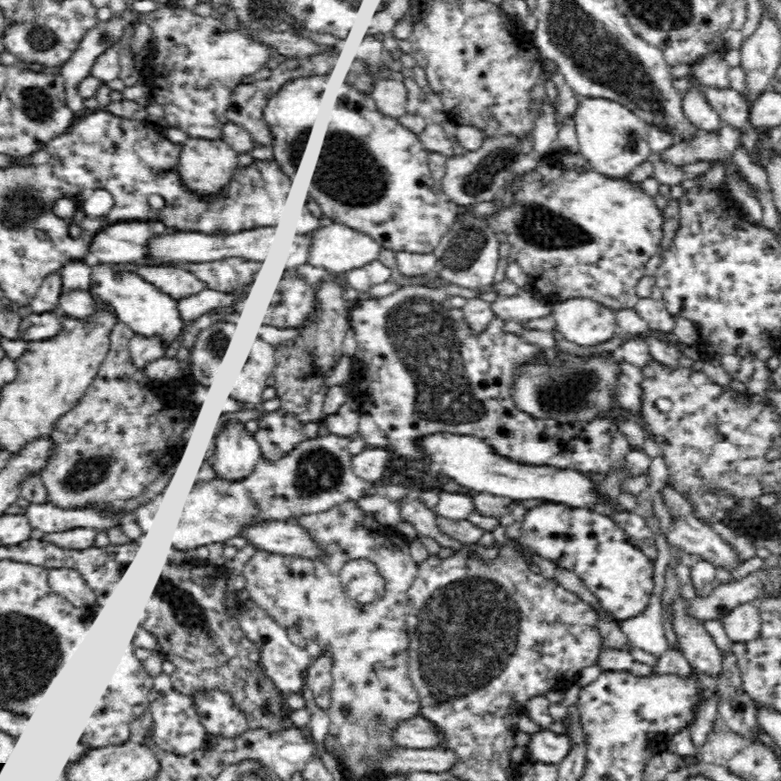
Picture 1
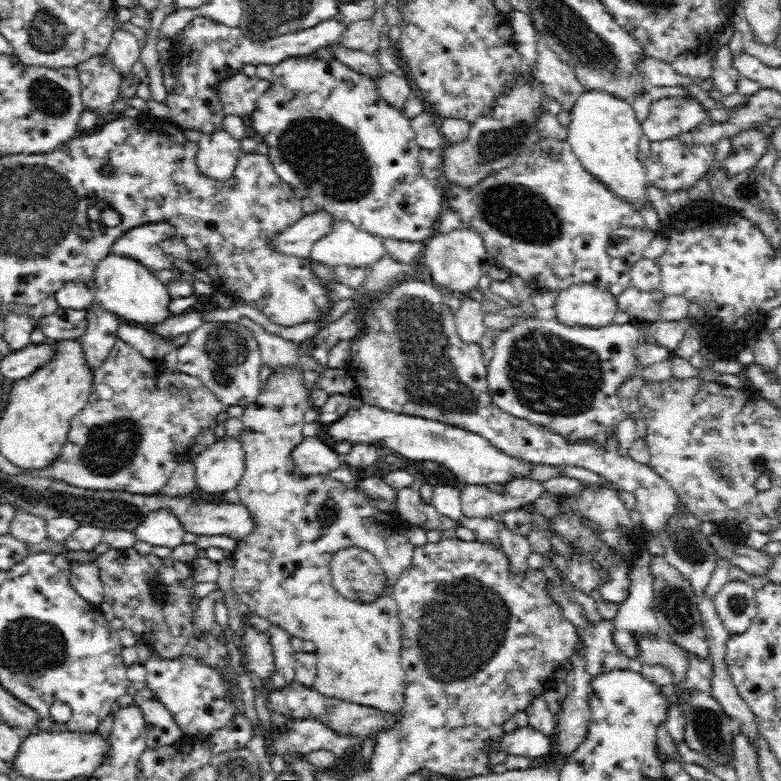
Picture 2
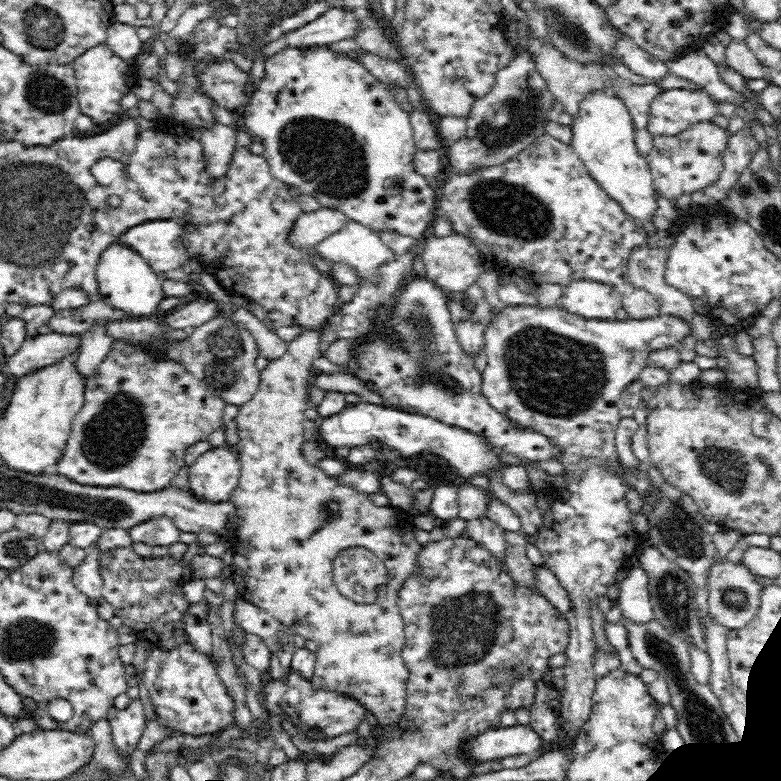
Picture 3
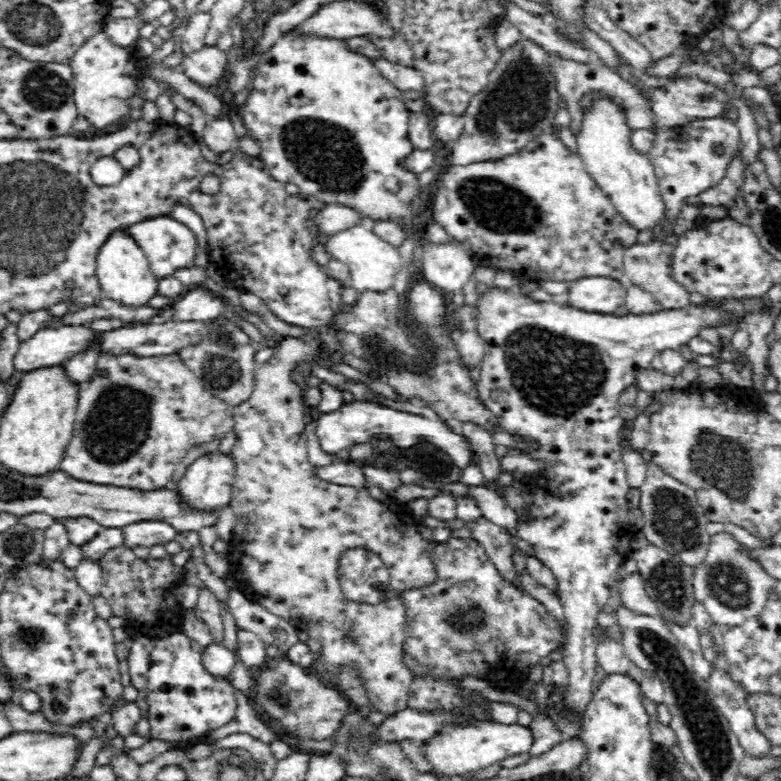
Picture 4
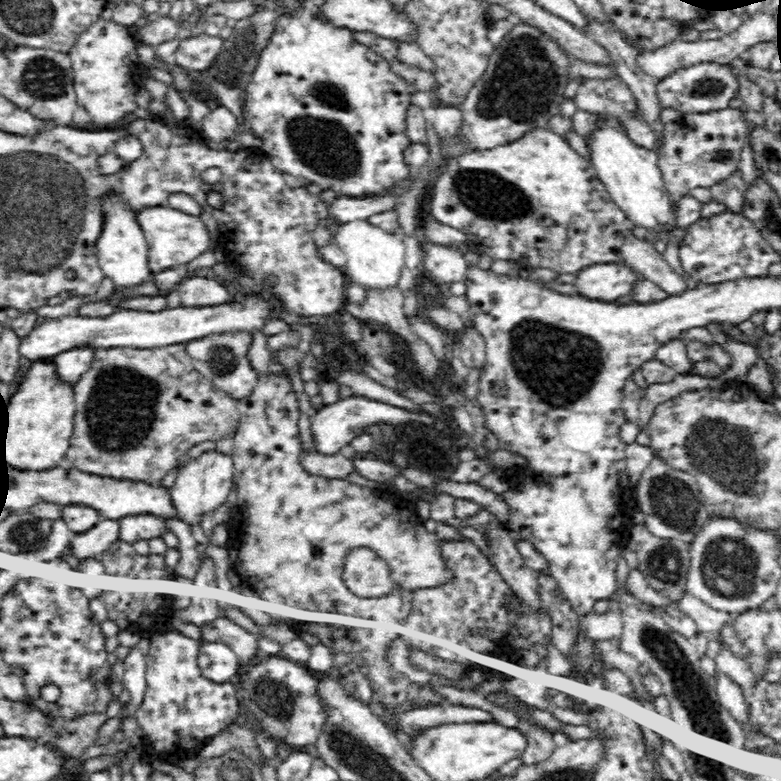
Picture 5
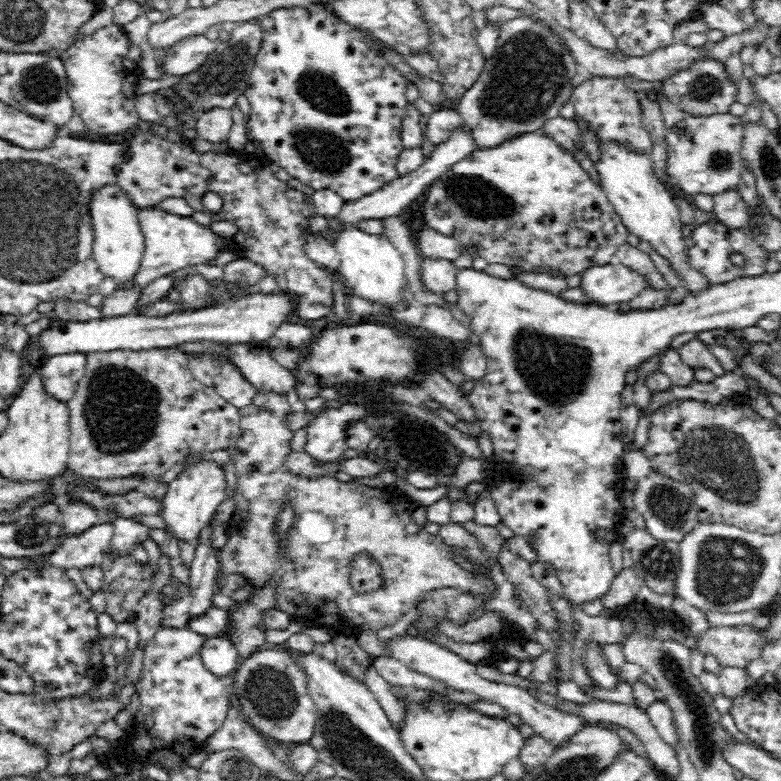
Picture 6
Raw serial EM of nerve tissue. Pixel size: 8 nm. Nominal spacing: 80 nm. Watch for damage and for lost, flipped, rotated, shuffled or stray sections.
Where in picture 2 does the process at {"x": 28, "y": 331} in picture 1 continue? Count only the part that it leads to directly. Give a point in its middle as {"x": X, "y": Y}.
{"x": 69, "y": 324}

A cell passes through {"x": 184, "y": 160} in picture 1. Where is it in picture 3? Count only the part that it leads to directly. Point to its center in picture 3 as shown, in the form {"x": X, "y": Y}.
{"x": 219, "y": 142}

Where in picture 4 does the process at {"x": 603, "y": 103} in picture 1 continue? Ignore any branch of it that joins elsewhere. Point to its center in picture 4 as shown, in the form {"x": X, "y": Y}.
{"x": 630, "y": 180}

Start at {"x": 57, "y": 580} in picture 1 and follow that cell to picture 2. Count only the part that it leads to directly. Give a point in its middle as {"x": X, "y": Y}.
{"x": 86, "y": 579}

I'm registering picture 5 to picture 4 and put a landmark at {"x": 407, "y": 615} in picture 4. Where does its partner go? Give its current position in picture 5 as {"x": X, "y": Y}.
{"x": 408, "y": 613}

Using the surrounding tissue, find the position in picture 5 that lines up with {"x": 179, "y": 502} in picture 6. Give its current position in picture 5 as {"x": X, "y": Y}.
{"x": 181, "y": 496}

